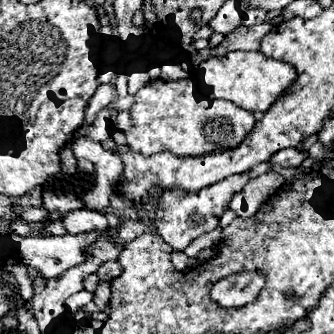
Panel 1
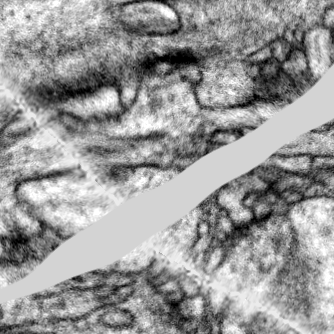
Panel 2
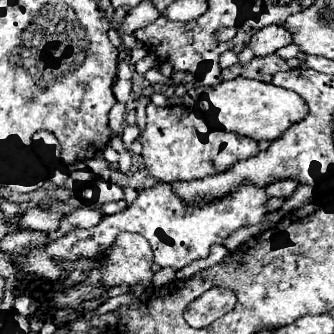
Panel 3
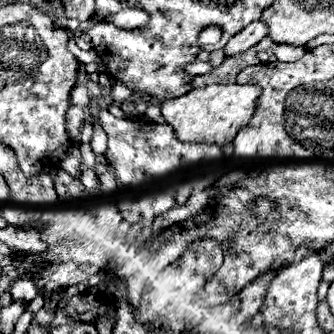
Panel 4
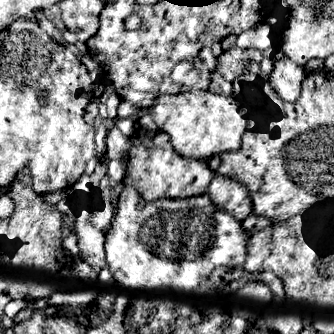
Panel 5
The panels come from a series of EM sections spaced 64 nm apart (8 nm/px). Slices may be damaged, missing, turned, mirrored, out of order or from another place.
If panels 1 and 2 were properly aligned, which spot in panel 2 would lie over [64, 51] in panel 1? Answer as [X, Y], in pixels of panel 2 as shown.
[252, 329]

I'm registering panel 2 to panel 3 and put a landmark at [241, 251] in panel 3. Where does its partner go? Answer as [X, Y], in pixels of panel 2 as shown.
[102, 77]

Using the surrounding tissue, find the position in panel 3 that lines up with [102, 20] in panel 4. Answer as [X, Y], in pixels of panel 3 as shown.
[149, 14]

